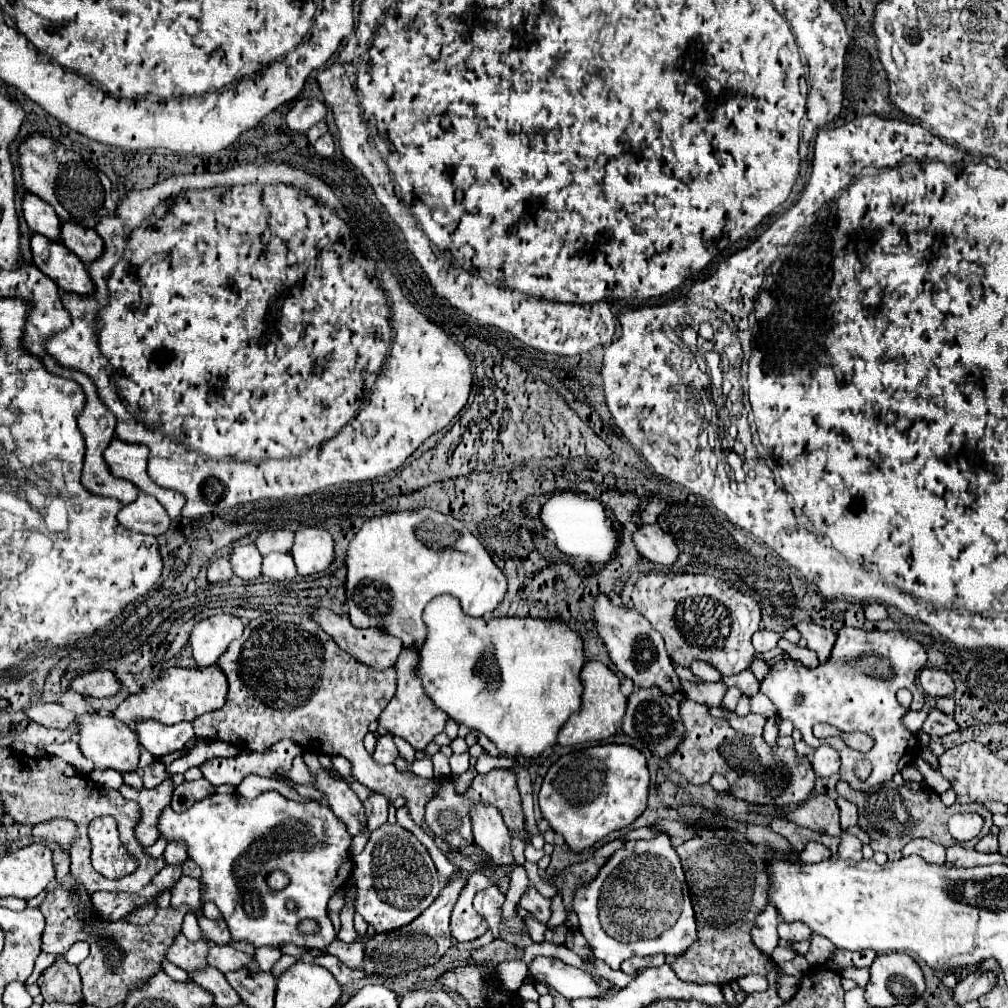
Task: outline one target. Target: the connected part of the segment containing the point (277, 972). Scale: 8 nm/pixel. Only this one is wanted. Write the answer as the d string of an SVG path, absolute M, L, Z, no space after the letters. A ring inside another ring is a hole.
M286 954L284 958L280 958L280 960L276 962L276 966L274 966L272 974L274 974L276 978L280 978L280 976L282 976L282 974L284 974L284 972L286 972L286 970L292 966L292 964L296 964L296 962L298 962L298 960L296 960L294 956L288 956L288 954Z

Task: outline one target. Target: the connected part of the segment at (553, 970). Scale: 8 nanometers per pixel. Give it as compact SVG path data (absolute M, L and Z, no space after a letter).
M536 956L536 958L532 958L532 962L528 962L526 968L536 980L556 988L568 1000L582 998L582 996L584 998L592 998L592 996L598 998L612 986L608 980L596 982L592 978L592 974L588 974L580 968L568 966L558 958Z

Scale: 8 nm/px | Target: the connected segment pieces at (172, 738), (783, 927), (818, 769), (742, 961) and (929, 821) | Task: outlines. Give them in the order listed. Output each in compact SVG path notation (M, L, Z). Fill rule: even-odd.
M146 720L146 722L138 722L134 730L138 734L140 744L154 756L166 756L170 752L176 752L188 740L194 738L194 730L190 722L178 722L166 726L156 720Z
M780 920L778 934L780 934L780 938L784 938L784 940L800 942L800 940L810 938L810 928L806 928L804 922L786 922L786 920Z
M820 746L814 752L812 768L814 768L816 776L838 774L838 770L840 770L840 756L838 756L838 752L834 752L834 748L830 748L830 746Z
M710 836L686 840L676 846L676 852L682 860L698 920L698 942L684 954L666 958L676 976L686 982L724 984L748 974L768 976L774 972L774 960L750 940L750 928L758 912L766 906L770 888L766 860L758 854L756 846L748 840Z
M840 780L836 784L836 792L838 792L838 796L842 796L842 798L846 798L858 806L858 812L860 812L858 824L862 830L868 832L872 850L884 852L888 856L888 860L898 860L902 846L914 838L928 838L928 840L932 840L944 848L956 844L956 840L950 836L948 826L946 826L948 818L956 812L978 812L984 818L984 828L980 832L982 836L986 836L992 828L992 812L986 806L982 806L982 804L958 804L958 802L952 806L944 806L940 800L940 794L934 792L932 788L922 788L922 790L914 792L914 790L908 790L906 786L898 786L890 780L882 786L878 786L876 790L858 792L858 790L850 788L848 782ZM906 810L910 810L910 816Z

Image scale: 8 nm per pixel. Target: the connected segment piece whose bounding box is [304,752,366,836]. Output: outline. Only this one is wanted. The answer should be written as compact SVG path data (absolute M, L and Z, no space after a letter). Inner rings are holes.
M304 752L304 762L308 764L310 772L316 774L316 788L322 790L328 798L328 806L332 812L348 824L348 832L352 836L360 834L366 828L366 812L362 800L354 794L346 780L334 780L326 772L322 772L316 754Z

